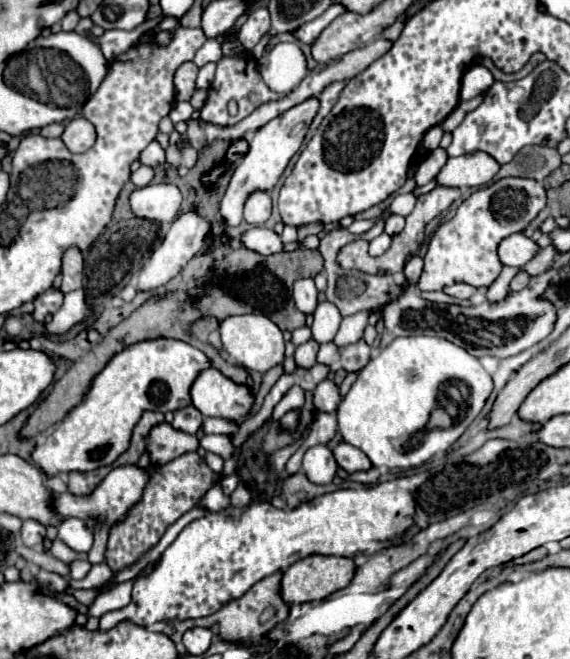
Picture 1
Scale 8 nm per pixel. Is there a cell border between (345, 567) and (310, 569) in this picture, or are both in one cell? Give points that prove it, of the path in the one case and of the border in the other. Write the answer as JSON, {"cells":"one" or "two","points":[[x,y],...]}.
{"cells":"one","points":[[327,572]]}

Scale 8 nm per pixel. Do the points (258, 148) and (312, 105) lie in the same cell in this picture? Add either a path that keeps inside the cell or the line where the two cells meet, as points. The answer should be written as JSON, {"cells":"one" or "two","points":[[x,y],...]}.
{"cells":"one","points":[[287,128]]}

